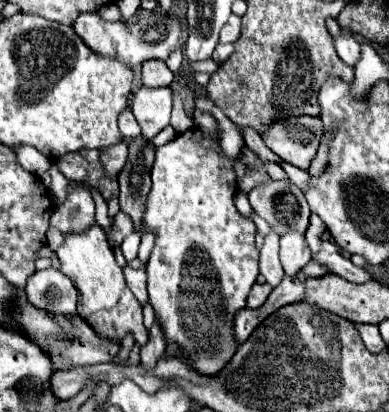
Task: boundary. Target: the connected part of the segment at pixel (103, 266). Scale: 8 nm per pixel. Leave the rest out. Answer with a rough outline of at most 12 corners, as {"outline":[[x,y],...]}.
{"outline":[[99,224],[55,252],[99,336],[147,344],[143,308]]}

